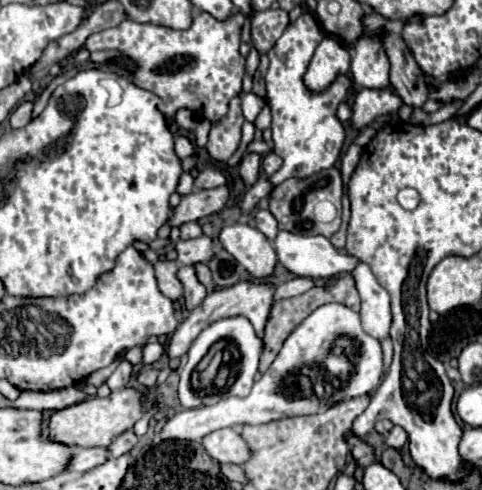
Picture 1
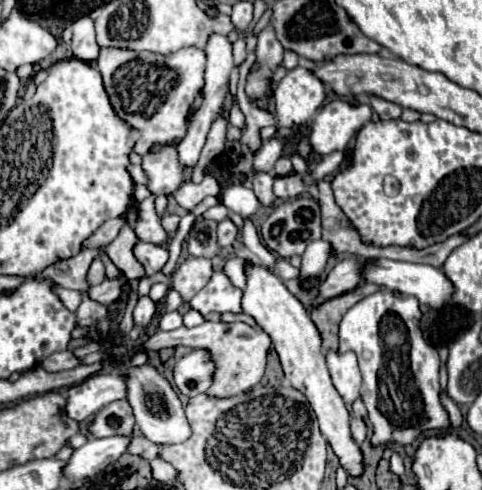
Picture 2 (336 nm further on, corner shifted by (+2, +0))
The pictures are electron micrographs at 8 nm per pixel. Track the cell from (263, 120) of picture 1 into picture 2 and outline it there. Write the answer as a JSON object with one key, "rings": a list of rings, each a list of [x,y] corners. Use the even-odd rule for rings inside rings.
{"rings":[[[296,66],[288,70],[274,90],[278,126],[292,128],[306,124],[324,100],[326,86],[310,68]]]}

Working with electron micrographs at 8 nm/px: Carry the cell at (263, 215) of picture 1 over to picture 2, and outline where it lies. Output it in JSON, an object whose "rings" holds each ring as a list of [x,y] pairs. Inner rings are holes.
{"rings":[[[278,256],[276,258],[276,266],[274,270],[278,272],[278,276],[282,276],[282,280],[290,280],[290,278],[298,278],[298,268],[294,268],[286,258]]]}

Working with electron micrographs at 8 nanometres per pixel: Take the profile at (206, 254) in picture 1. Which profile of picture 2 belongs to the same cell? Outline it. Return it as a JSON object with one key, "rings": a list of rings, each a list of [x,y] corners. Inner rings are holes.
{"rings":[[[154,196],[140,202],[140,214],[138,214],[138,224],[134,226],[134,232],[142,242],[150,242],[158,246],[164,246],[168,242],[170,236],[158,222],[158,216],[154,210]]]}

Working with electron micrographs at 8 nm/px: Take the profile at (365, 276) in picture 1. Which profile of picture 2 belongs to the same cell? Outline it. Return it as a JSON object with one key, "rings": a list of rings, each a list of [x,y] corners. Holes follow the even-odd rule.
{"rings":[[[378,290],[354,304],[340,322],[340,352],[356,352],[362,372],[362,400],[372,424],[372,444],[412,444],[424,432],[450,426],[448,412],[440,404],[440,358],[424,342],[420,330],[422,312],[414,296],[396,298],[390,290]]]}

